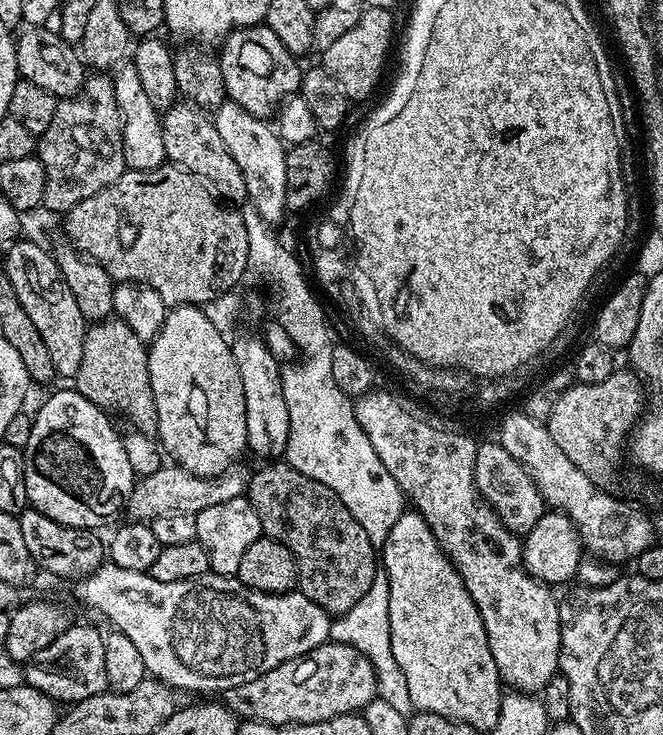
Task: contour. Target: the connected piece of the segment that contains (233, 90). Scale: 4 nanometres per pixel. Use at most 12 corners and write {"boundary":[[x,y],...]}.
{"boundary":[[261,22],[218,52],[227,99],[268,118],[301,61]]}

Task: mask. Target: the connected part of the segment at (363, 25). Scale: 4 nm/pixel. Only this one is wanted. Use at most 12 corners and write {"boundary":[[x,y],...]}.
{"boundary":[[365,8],[323,49],[349,101],[380,84],[392,48],[389,10]]}

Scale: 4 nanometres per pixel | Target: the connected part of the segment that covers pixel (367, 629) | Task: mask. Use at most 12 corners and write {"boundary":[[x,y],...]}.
{"boundary":[[378,574],[328,640],[374,666],[379,699],[413,711],[390,650],[388,580]]}

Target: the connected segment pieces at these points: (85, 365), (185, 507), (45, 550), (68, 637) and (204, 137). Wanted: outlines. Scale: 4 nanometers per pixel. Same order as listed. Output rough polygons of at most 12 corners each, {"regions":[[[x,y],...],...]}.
{"regions":[[[124,320],[85,331],[74,387],[157,435],[148,349]],[[175,462],[141,476],[126,505],[133,521],[197,516],[244,496],[249,469],[195,476]],[[34,507],[18,517],[37,569],[83,579],[106,560],[90,528]],[[73,623],[24,664],[64,706],[109,691],[102,632]],[[191,102],[162,116],[171,163],[199,176],[221,201],[247,201],[212,116]]]}

